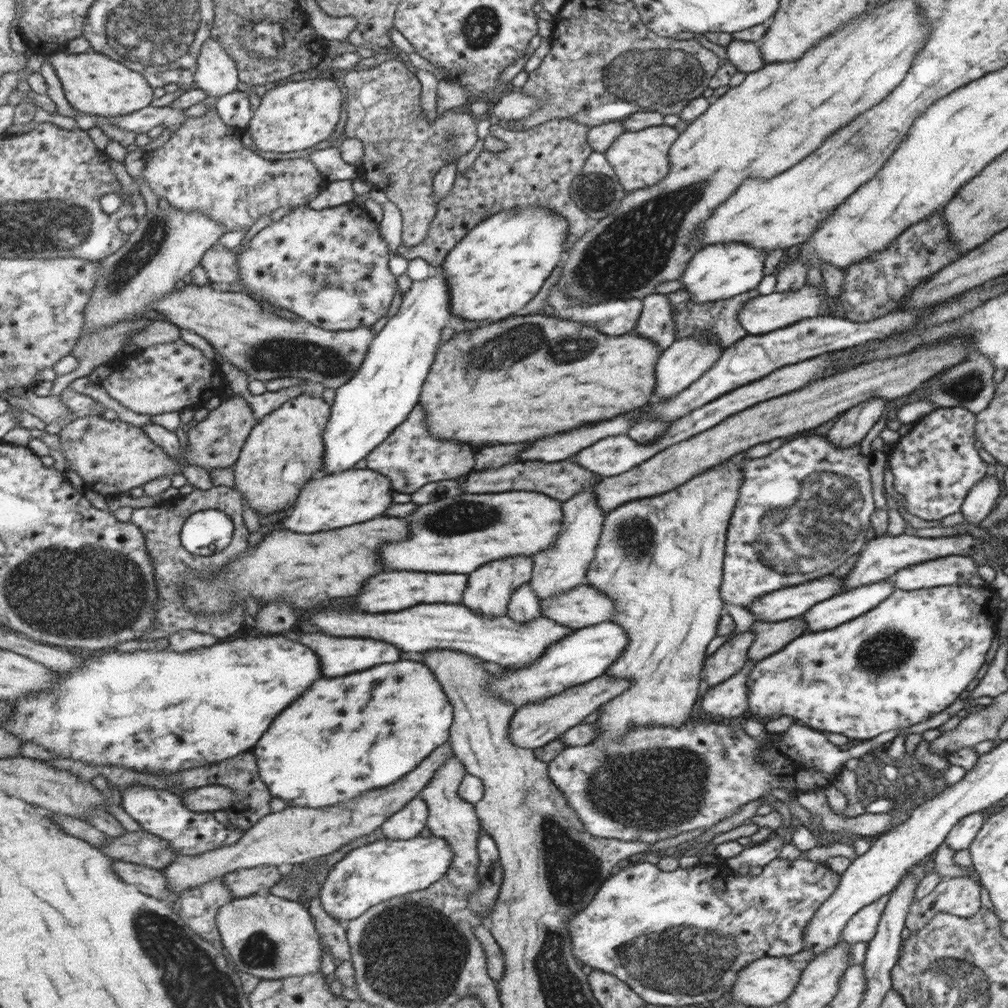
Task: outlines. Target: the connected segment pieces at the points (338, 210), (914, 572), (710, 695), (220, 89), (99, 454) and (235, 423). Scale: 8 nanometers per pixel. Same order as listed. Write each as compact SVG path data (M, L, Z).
M356 202L343 204L326 210L313 210L307 204L293 209L281 220L271 223L258 232L238 255L240 283L259 304L272 306L295 313L319 328L332 331L353 330L371 326L375 320L385 316L393 294L395 278L387 270L387 242L377 232L377 224Z
M943 556L903 568L889 580L895 589L904 591L957 586L976 574L977 567L970 557Z
M747 660L731 678L705 689L700 698L700 708L709 717L735 718L747 711L747 675L755 662Z
M210 37L202 46L195 83L208 96L222 97L240 88L238 64L228 54L218 38Z
M101 415L75 418L59 432L59 436L60 451L71 463L71 468L95 486L97 482L107 482L115 484L115 488L119 486L119 490L127 494L127 490L133 490L135 486L139 488L162 476L174 477L183 473L182 464L155 444L144 429L118 418L105 420Z
M232 395L208 413L205 419L191 427L188 436L190 447L185 446L184 458L207 470L233 467L239 460L246 440L258 424L251 405L246 398Z

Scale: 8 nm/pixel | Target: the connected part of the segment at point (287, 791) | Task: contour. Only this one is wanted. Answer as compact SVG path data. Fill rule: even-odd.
M403 659L397 664L371 668L371 672L319 680L315 688L307 690L301 700L291 704L291 708L271 724L269 732L251 751L257 757L263 783L273 797L284 799L287 806L333 807L352 800L359 793L400 780L432 750L447 742L453 722L454 710L434 674L421 662Z

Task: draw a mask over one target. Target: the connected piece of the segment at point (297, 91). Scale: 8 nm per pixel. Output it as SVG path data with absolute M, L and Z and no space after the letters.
M311 77L301 81L287 82L273 89L267 89L261 99L258 109L254 112L250 125L245 129L254 141L253 147L267 152L299 152L317 146L333 136L343 110L343 92L335 79L321 79Z

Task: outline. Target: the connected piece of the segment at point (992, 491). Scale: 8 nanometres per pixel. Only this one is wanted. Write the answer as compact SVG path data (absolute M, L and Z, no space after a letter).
M993 475L984 476L975 486L971 487L964 502L961 503L961 514L964 516L964 521L961 523L964 524L964 531L951 537L964 535L966 524L977 525L981 522L996 505L995 500L997 500L998 494L999 484Z

